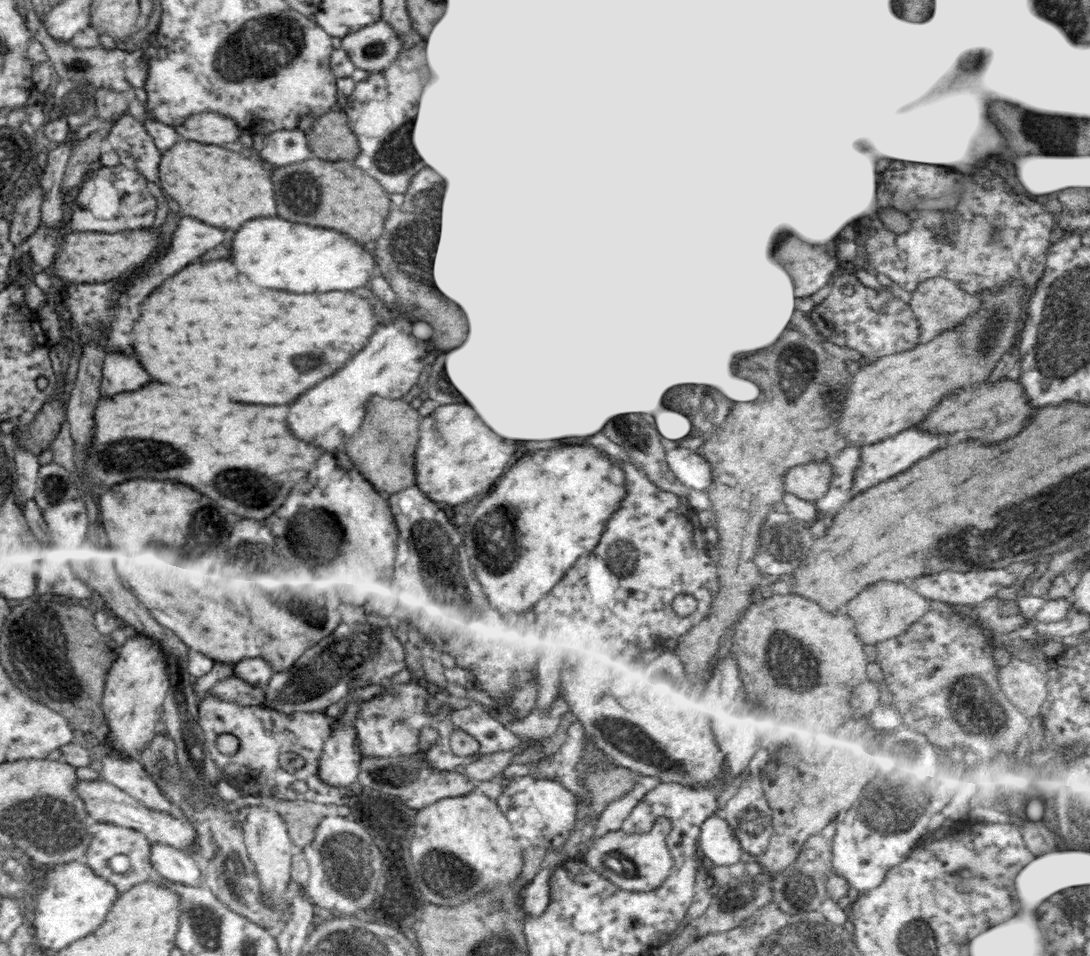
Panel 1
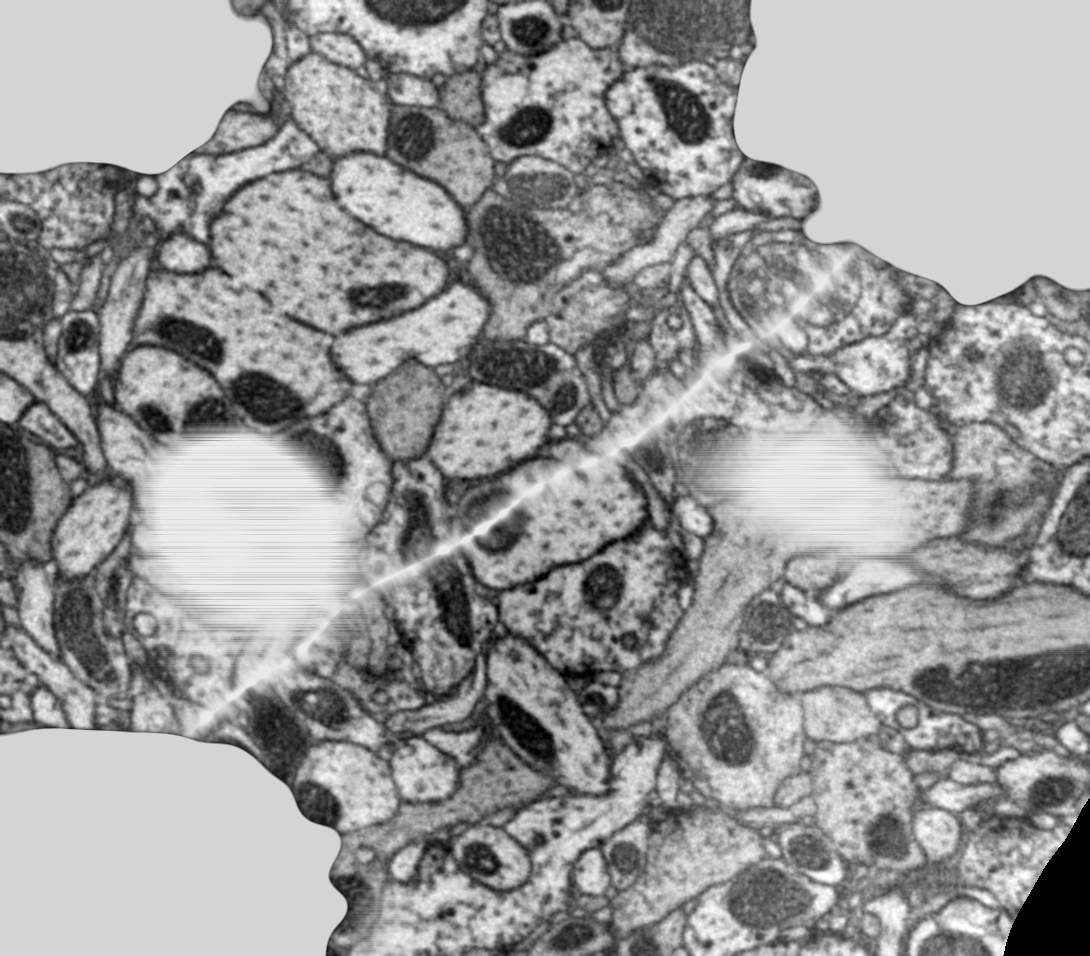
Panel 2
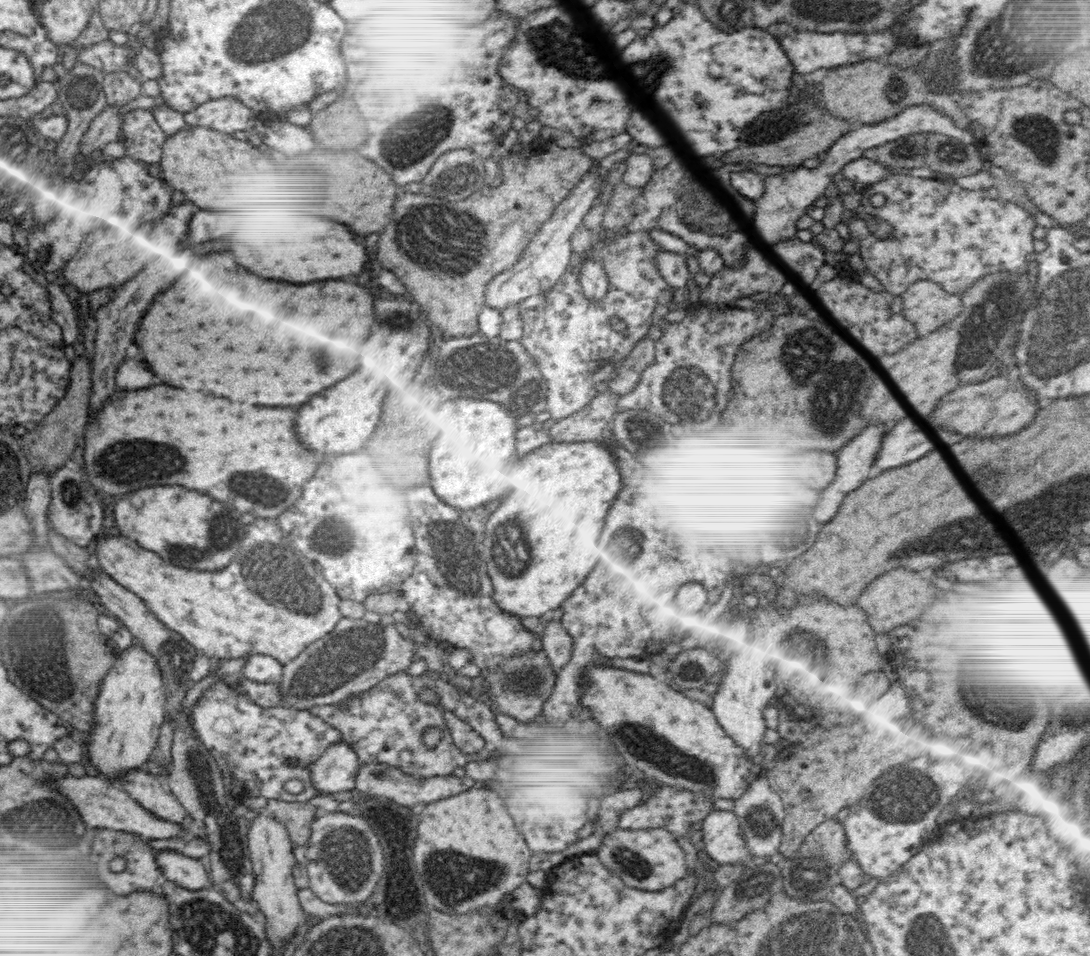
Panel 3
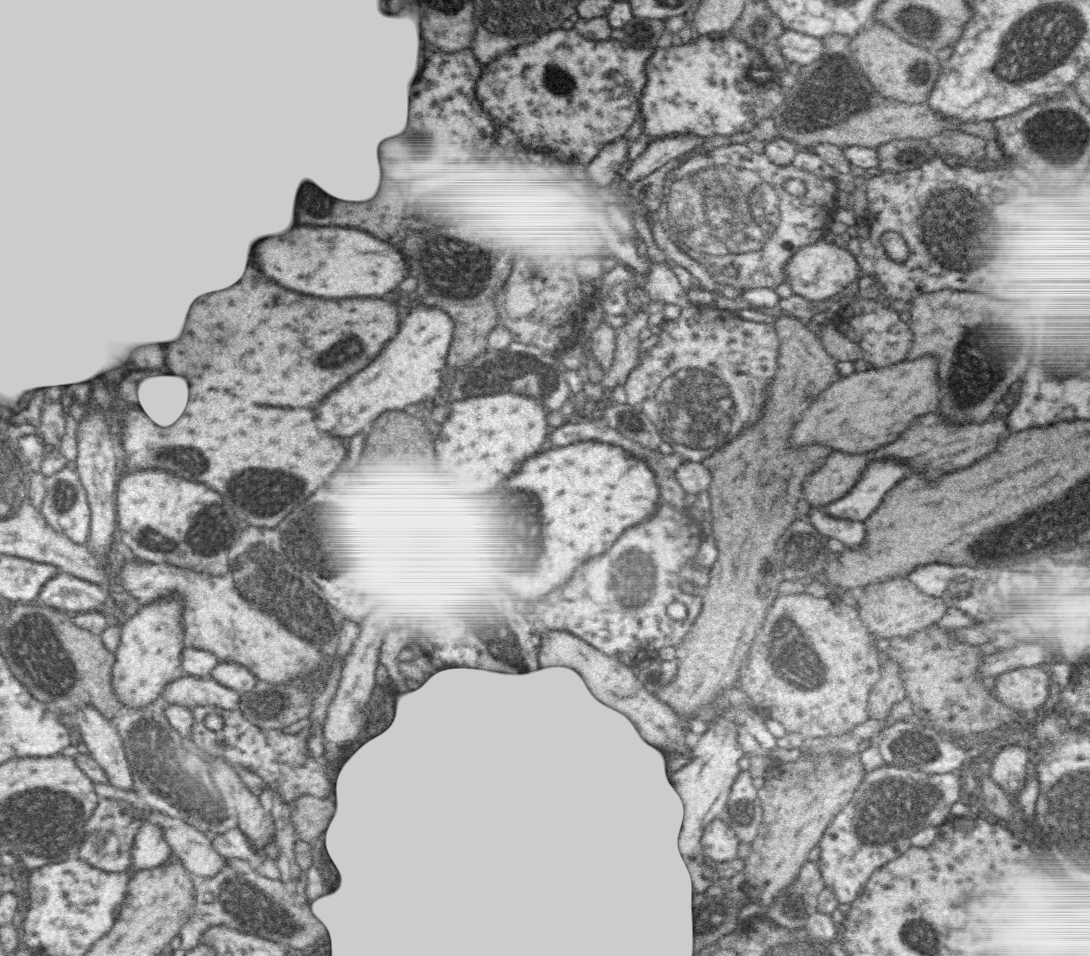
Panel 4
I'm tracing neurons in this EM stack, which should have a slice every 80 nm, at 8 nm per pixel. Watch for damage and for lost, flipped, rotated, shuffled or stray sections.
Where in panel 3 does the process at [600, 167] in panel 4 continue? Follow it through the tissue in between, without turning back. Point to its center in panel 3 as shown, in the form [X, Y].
[548, 257]

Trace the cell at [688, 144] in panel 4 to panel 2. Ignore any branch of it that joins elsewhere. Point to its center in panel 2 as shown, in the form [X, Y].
[738, 220]

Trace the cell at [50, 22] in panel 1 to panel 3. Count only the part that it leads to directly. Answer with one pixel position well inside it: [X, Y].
[66, 16]

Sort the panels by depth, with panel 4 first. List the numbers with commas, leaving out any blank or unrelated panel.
4, 2, 1, 3

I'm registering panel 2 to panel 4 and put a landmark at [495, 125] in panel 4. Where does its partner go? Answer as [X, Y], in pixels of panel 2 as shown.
[609, 133]

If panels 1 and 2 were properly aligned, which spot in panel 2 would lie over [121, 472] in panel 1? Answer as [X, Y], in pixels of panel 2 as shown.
[147, 340]

